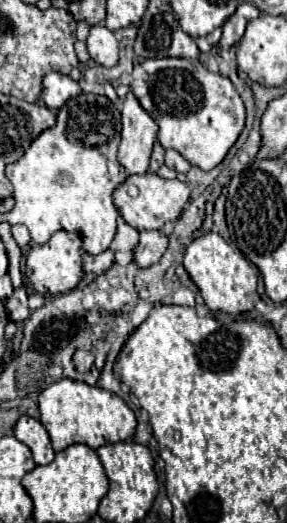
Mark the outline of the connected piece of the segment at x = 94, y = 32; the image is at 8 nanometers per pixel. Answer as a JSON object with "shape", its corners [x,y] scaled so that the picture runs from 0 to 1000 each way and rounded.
{"shape":[[[331,46],[303,69],[303,96],[310,107],[324,111],[324,119],[352,122],[352,126],[401,126],[415,115],[415,88],[408,76],[394,69],[394,61],[359,50],[359,46]]]}

